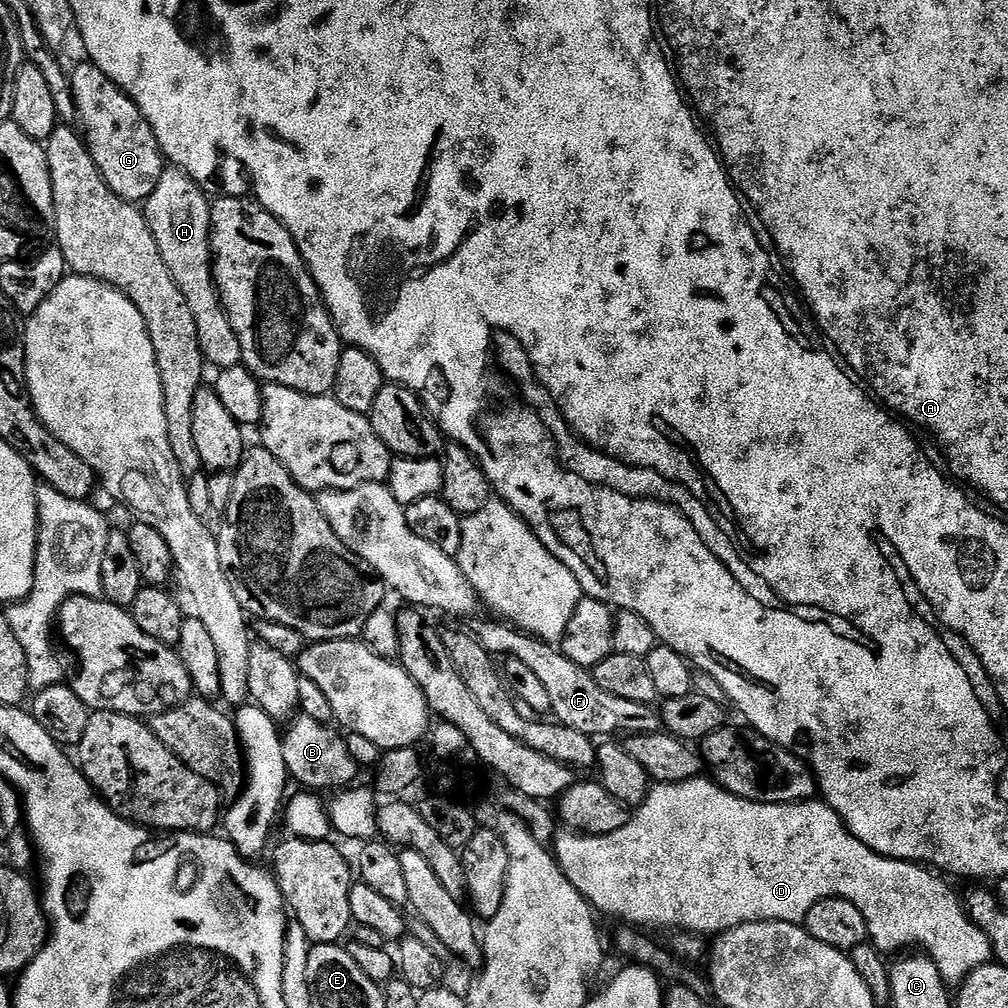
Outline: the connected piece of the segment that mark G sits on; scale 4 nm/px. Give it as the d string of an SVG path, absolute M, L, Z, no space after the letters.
M83 63L71 69L70 79L72 96L76 100L76 114L79 123L84 123L82 135L88 152L110 190L128 204L139 205L148 200L150 194L154 194L154 186L158 186L158 178L162 178L166 167L164 153L140 107L113 80L106 78L96 64Z

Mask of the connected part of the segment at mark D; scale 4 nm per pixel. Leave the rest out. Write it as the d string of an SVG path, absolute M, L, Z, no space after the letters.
M711 778L681 784L653 783L648 797L622 830L605 836L561 831L555 837L554 855L566 878L570 878L597 913L617 916L628 926L649 924L652 928L719 934L743 924L767 920L803 925L813 906L837 896L854 902L862 910L868 940L877 951L900 954L905 950L919 950L932 959L949 985L959 985L975 968L993 959L988 935L968 917L961 897L959 900L952 893L947 879L923 864L891 860L870 850L820 798L794 804L760 804L757 800L743 800L730 794Z

